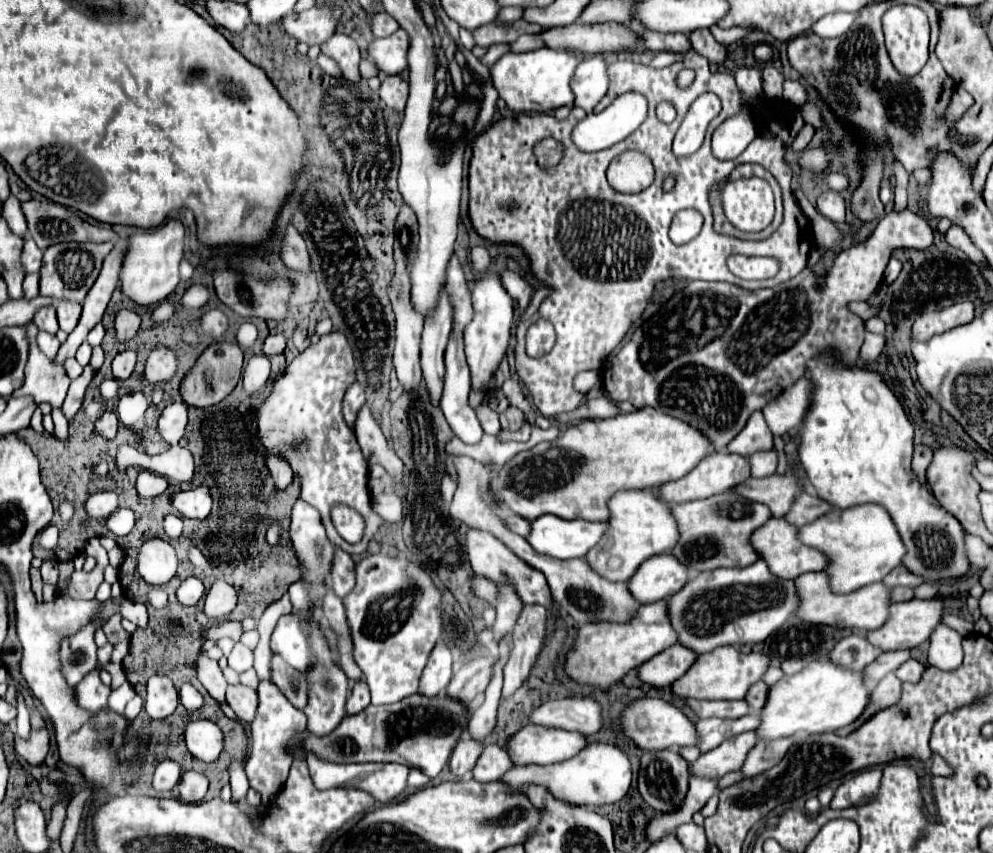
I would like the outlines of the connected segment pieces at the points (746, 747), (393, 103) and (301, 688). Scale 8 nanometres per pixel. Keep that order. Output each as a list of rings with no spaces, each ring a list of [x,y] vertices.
[[[746,731],[738,737],[726,739],[716,749],[702,753],[698,761],[690,765],[690,771],[700,777],[722,777],[730,771],[738,771],[758,741],[756,731]]]
[[[388,75],[380,85],[380,99],[394,111],[402,113],[408,99],[408,81],[400,75]]]
[[[278,655],[272,657],[272,681],[294,707],[304,709],[308,705],[306,681],[288,663],[282,663],[282,659],[278,659]]]

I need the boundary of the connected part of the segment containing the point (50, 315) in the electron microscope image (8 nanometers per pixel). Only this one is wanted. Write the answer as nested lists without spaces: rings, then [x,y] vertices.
[[[48,307],[46,311],[38,311],[38,315],[34,315],[34,325],[38,327],[38,331],[46,331],[50,335],[56,335],[58,321],[56,321],[54,307]]]

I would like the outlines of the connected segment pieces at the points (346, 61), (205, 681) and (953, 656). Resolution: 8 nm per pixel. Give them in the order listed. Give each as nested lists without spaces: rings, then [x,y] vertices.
[[[336,33],[332,39],[322,43],[320,49],[322,49],[322,53],[326,53],[334,61],[338,61],[338,65],[344,71],[346,81],[356,83],[356,85],[362,83],[362,77],[360,77],[360,71],[358,71],[360,53],[358,53],[358,45],[354,43],[354,39]]]
[[[200,655],[200,659],[196,661],[196,671],[198,671],[200,683],[208,689],[208,693],[210,693],[216,701],[224,703],[224,701],[226,701],[226,687],[228,687],[228,683],[226,683],[226,679],[224,679],[218,663],[212,661],[212,659],[206,657],[206,655]]]
[[[938,625],[934,629],[934,635],[930,637],[930,649],[928,649],[928,663],[952,671],[962,663],[962,635],[948,625]]]

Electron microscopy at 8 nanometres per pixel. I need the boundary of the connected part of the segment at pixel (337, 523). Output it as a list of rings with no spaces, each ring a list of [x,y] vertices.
[[[344,503],[332,505],[332,523],[340,537],[344,537],[348,543],[358,543],[364,537],[366,521],[362,515],[358,515],[356,509],[346,507]]]

